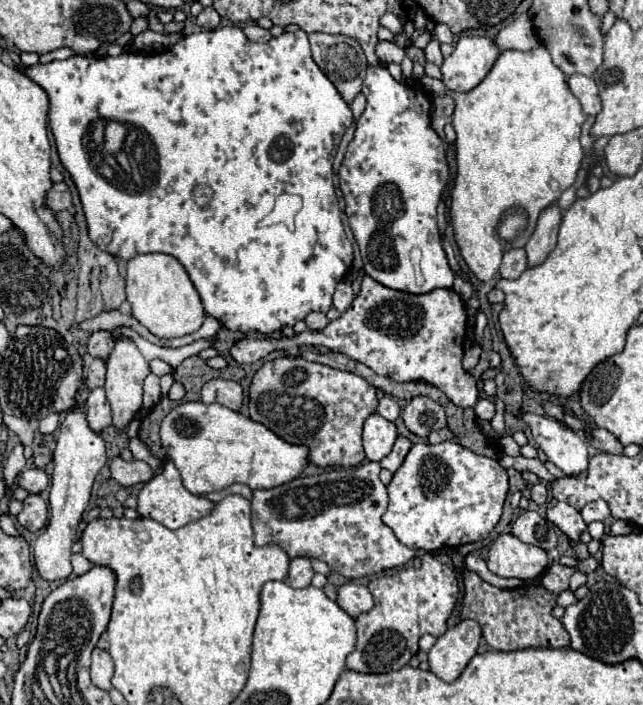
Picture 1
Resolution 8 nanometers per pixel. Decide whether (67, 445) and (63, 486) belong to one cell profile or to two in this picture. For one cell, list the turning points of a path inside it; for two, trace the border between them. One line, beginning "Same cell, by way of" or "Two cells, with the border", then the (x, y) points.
Same cell, by way of (63, 466)

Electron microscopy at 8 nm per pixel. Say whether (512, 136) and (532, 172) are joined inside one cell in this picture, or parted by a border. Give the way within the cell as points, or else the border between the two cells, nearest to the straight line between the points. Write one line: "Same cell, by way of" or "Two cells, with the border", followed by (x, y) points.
Same cell, by way of (530, 174)

